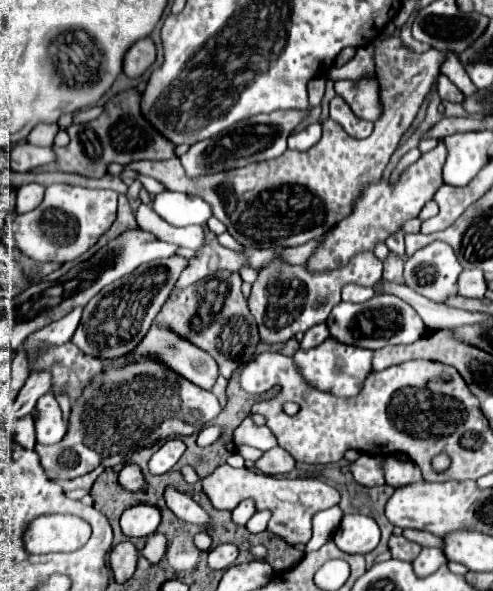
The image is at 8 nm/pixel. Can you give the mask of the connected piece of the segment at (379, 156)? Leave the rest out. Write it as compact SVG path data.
M398 36L376 40L374 46L384 114L376 120L374 132L364 140L348 136L338 122L328 118L322 122L322 142L318 140L306 152L286 150L278 158L254 162L228 172L188 178L178 158L158 162L142 160L132 162L126 168L156 178L168 190L204 198L212 206L212 216L222 220L228 232L246 248L288 248L320 238L352 212L352 206L366 186L376 184L382 178L400 138L412 126L424 96L440 74L440 64L446 54L438 50L428 50L424 54L412 52Z

